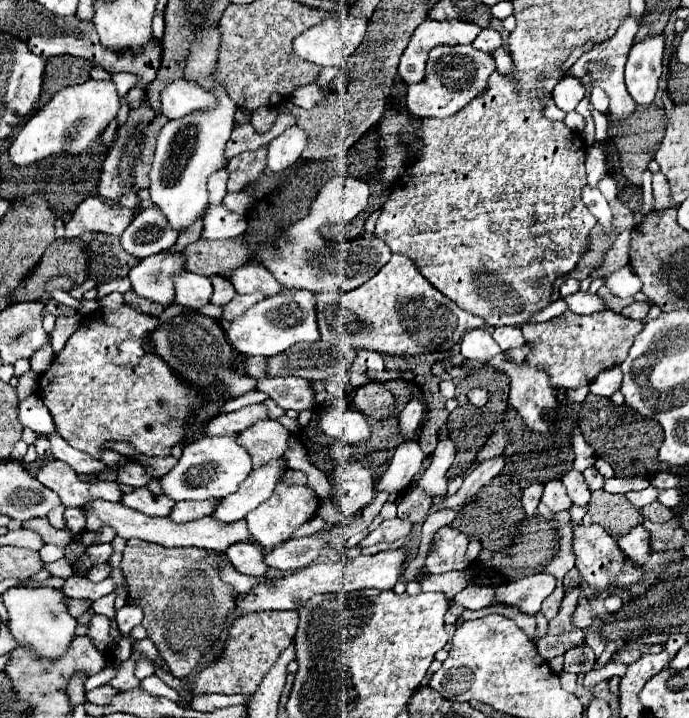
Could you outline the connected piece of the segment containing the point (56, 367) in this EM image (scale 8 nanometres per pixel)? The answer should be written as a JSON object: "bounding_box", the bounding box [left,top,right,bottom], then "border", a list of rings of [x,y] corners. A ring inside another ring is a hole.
{"bounding_box":[39,304,201,458],"border":[[[123,304],[117,312],[103,312],[97,310],[83,318],[81,326],[75,330],[75,334],[67,340],[65,348],[55,356],[51,368],[41,374],[39,378],[39,396],[43,404],[53,414],[57,432],[77,450],[89,452],[93,458],[97,458],[97,452],[103,448],[107,440],[127,440],[131,442],[139,452],[147,456],[169,456],[171,446],[179,444],[185,436],[185,416],[201,404],[201,396],[197,396],[191,388],[187,388],[179,378],[173,374],[165,362],[153,354],[145,352],[139,358],[137,366],[119,366],[113,362],[119,354],[119,344],[129,338],[147,338],[157,328],[157,318],[141,314],[133,310],[131,306]]]}

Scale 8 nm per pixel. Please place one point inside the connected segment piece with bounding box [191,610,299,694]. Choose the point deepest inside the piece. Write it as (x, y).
(255, 642)

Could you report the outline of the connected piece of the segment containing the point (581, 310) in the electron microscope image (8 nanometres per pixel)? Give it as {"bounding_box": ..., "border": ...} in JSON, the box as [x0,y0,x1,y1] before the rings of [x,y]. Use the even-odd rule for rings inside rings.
{"bounding_box":[565,292,607,314],"border":[[[575,292],[575,294],[567,296],[565,302],[567,302],[569,310],[575,314],[595,314],[595,312],[607,310],[603,298],[597,294],[591,294],[591,292]]]}

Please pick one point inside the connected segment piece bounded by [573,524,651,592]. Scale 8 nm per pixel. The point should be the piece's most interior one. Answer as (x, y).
(600, 562)

